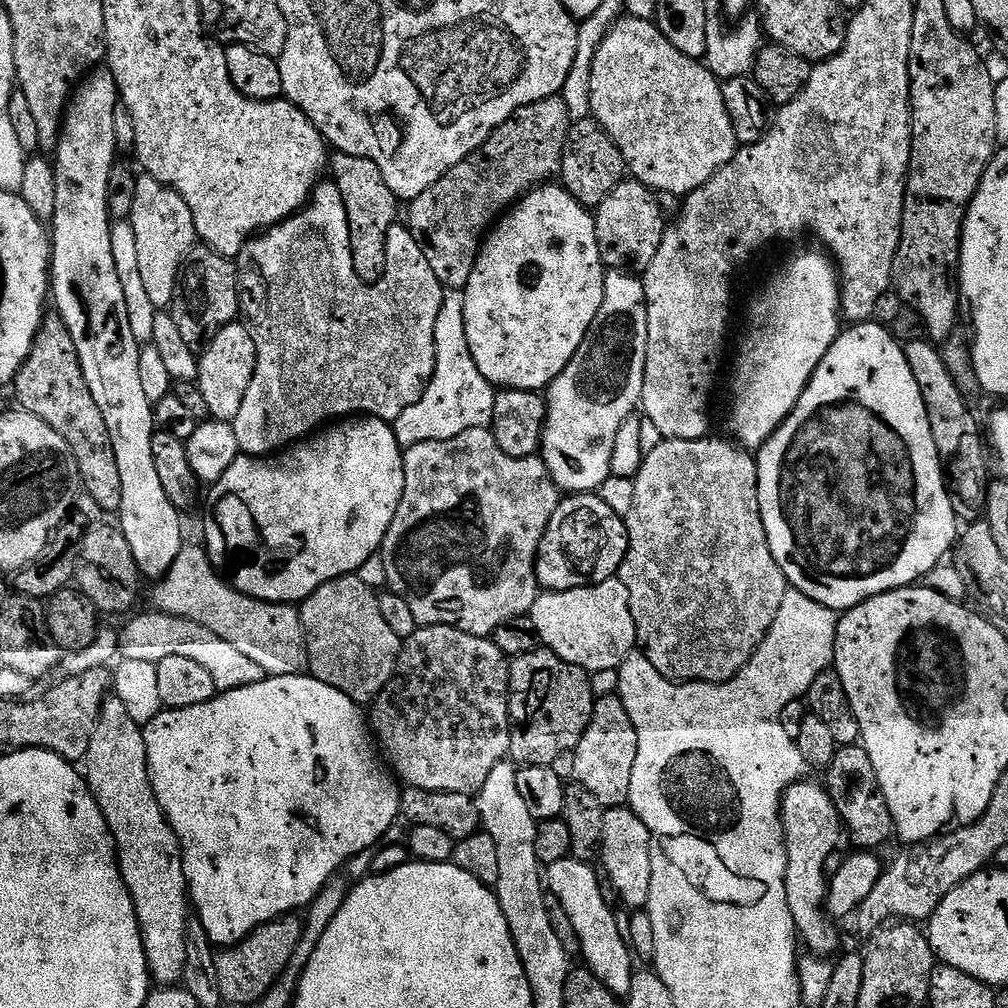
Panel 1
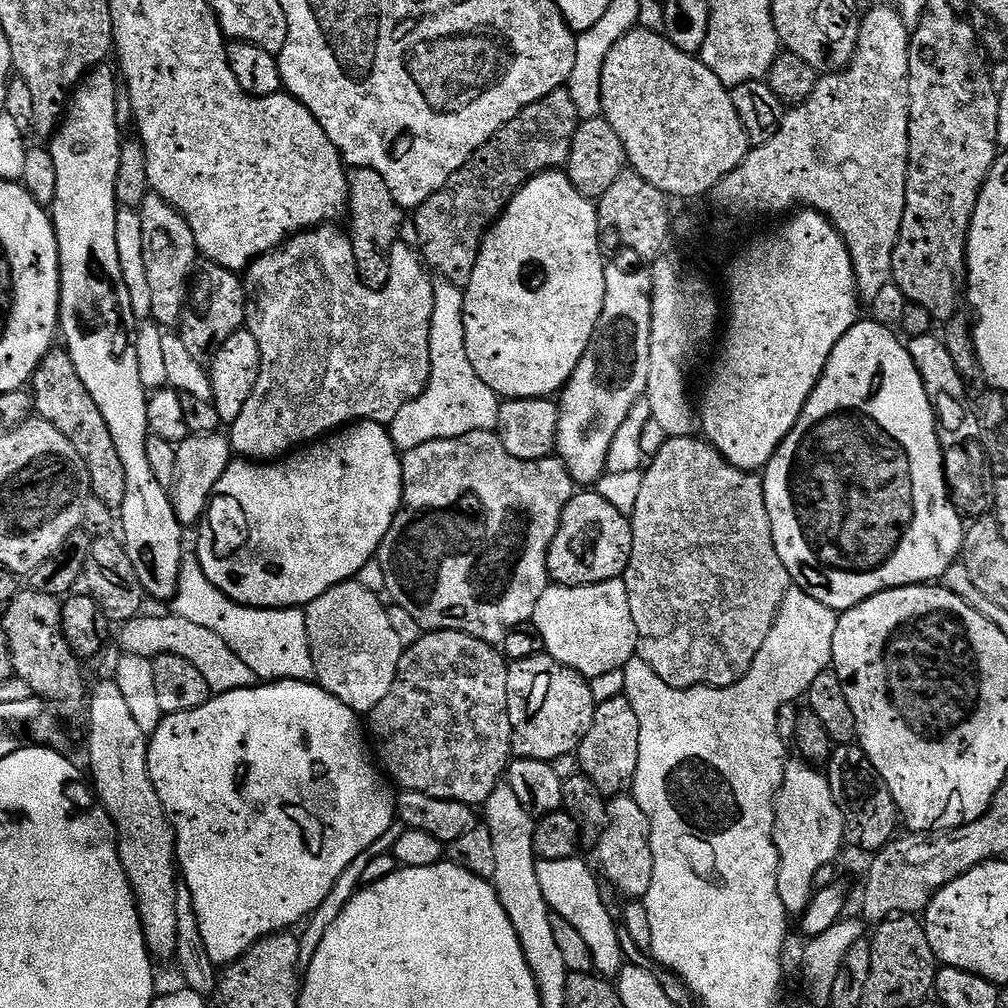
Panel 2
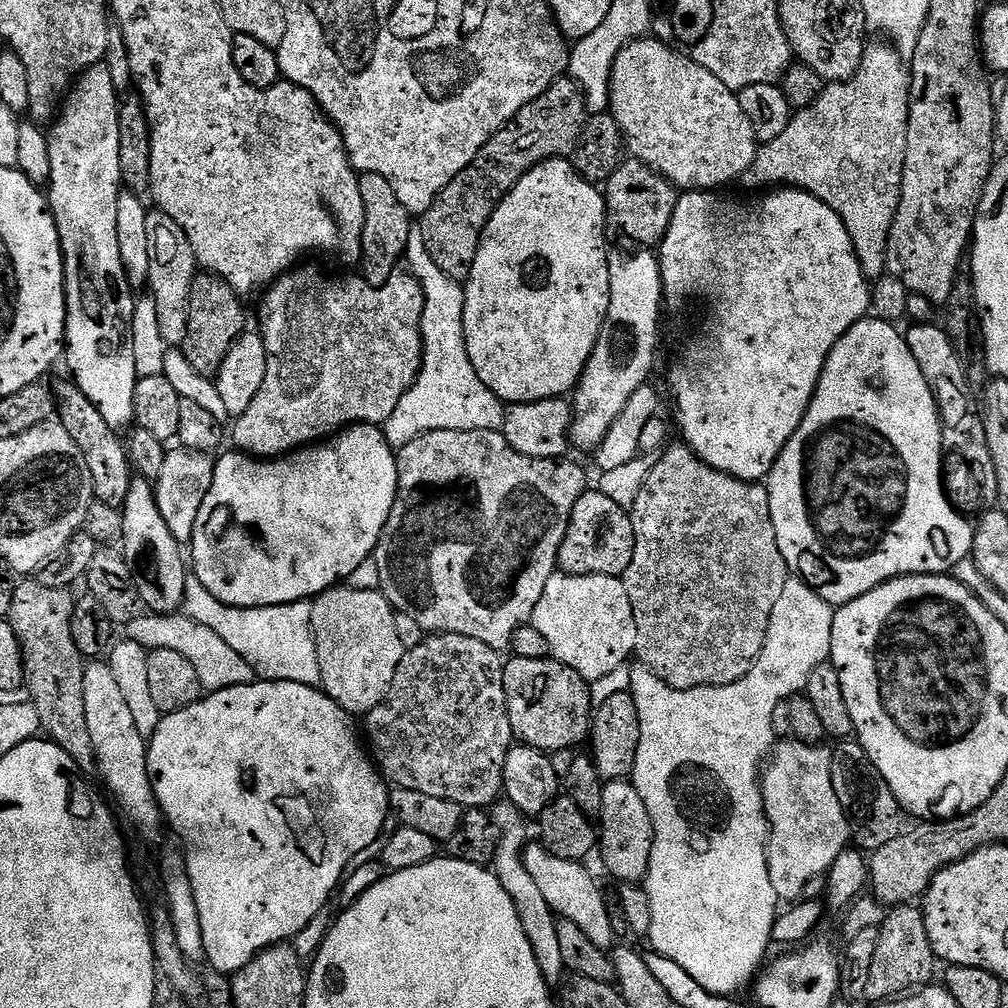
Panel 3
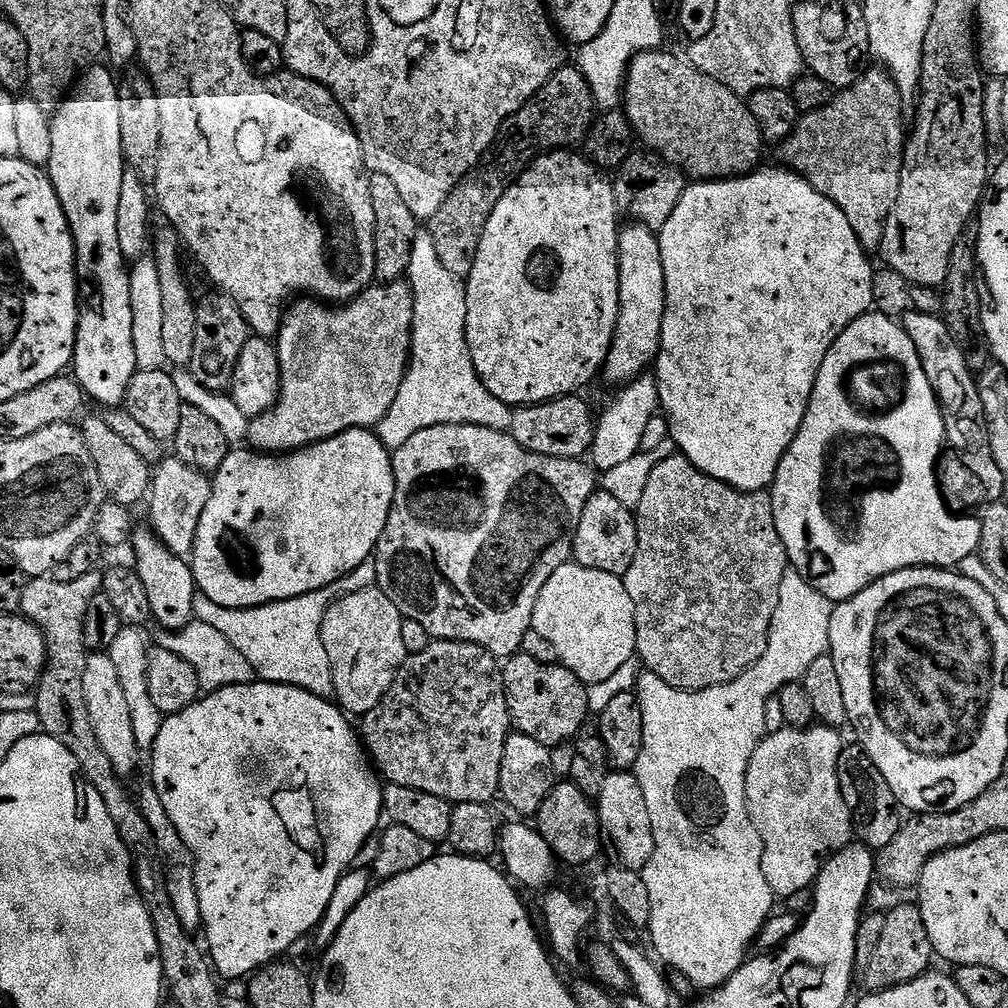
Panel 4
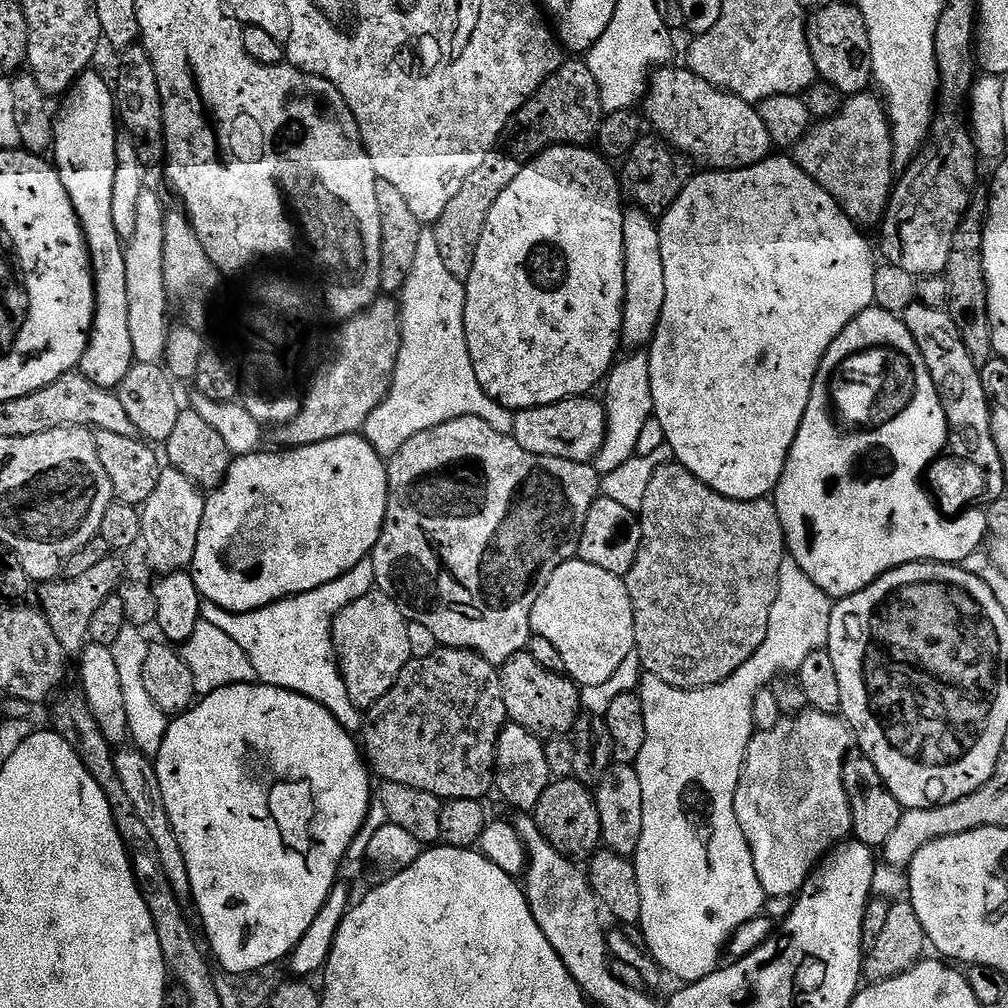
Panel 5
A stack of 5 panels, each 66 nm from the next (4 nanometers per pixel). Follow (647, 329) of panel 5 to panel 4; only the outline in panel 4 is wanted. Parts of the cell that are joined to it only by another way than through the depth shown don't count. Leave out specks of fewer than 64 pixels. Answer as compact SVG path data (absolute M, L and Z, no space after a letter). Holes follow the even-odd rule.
M635 222L626 224L620 228L618 242L620 309L602 369L603 379L608 379L615 386L626 385L649 371L660 349L664 313L664 271L659 235L646 225Z

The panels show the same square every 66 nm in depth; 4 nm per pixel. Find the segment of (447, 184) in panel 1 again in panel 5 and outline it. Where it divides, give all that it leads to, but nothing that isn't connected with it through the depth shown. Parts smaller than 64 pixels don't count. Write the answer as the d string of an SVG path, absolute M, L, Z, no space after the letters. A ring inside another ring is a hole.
M568 59L561 63L558 70L554 70L554 74L550 74L550 78L546 78L546 82L542 82L531 100L527 100L517 110L515 123L528 124L528 136L524 132L517 134L512 144L514 155L533 157L547 148L555 148L557 144L588 146L595 141L600 121L606 115L600 105L598 82L594 82L594 74L590 74L583 59ZM501 150L493 151L491 156L466 178L462 190L454 198L450 198L450 206L442 210L442 214L436 219L434 231L438 238L439 253L442 254L443 265L454 278L467 282L470 278L470 270L474 270L474 254L478 246L478 238L486 226L486 218L490 214L490 206L502 194L502 190L520 173L521 161L516 161L514 157L507 156Z

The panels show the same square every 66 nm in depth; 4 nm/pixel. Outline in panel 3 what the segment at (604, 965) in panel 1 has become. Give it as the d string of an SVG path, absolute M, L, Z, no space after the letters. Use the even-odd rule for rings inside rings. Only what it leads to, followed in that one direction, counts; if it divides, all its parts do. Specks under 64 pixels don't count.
M532 842L524 850L524 865L530 873L530 878L534 878L542 898L546 898L546 902L559 919L569 920L575 924L590 938L590 942L601 950L613 947L612 939L615 938L616 932L612 929L612 916L608 913L608 904L604 901L595 878L583 868L583 863L556 858L542 843Z

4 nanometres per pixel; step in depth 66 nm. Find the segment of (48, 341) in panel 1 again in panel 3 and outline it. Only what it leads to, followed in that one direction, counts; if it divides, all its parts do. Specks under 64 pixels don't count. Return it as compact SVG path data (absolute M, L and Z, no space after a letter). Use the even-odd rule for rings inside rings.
M74 382L55 385L54 404L58 409L59 423L64 425L66 434L78 442L78 450L82 450L82 458L86 458L86 466L90 466L90 478L94 482L96 500L106 506L123 509L126 494L130 494L130 486L134 479L134 465L123 439L119 440L117 429L111 428L98 414L98 406L82 394L82 390Z

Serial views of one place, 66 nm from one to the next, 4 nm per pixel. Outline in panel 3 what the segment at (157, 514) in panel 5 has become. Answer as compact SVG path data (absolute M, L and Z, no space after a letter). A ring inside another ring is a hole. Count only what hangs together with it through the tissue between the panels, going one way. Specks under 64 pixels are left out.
M181 446L172 447L164 453L162 470L154 480L154 491L158 510L162 510L166 526L170 526L170 534L174 534L181 546L188 546L191 545L194 526L198 522L198 510L202 510L202 502L206 502L206 494L210 494L210 482L214 482L216 460L207 452L188 451Z

